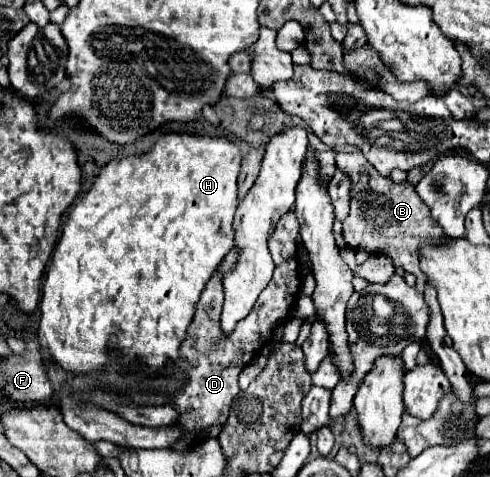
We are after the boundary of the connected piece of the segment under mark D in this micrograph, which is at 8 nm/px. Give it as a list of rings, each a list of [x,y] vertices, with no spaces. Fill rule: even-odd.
[[[287,212],[281,218],[281,224],[277,224],[277,232],[271,238],[271,254],[275,260],[275,276],[269,282],[269,286],[261,292],[253,312],[241,320],[231,336],[221,336],[221,304],[223,304],[223,288],[221,288],[221,272],[225,268],[233,268],[233,260],[237,260],[237,252],[231,250],[229,258],[223,260],[221,268],[213,274],[213,280],[205,286],[205,292],[201,294],[201,300],[197,304],[195,318],[189,326],[187,340],[181,346],[179,358],[171,364],[167,364],[163,374],[187,374],[185,388],[175,394],[171,400],[173,406],[181,410],[181,416],[177,420],[179,428],[185,428],[185,436],[173,444],[173,448],[189,448],[197,440],[193,440],[193,432],[197,428],[207,428],[209,424],[225,424],[231,402],[239,394],[237,378],[245,364],[249,364],[253,358],[257,358],[263,344],[267,344],[273,338],[273,330],[285,322],[289,310],[293,308],[297,294],[299,294],[299,264],[297,264],[297,242],[299,242],[299,228],[297,218],[293,212]]]

